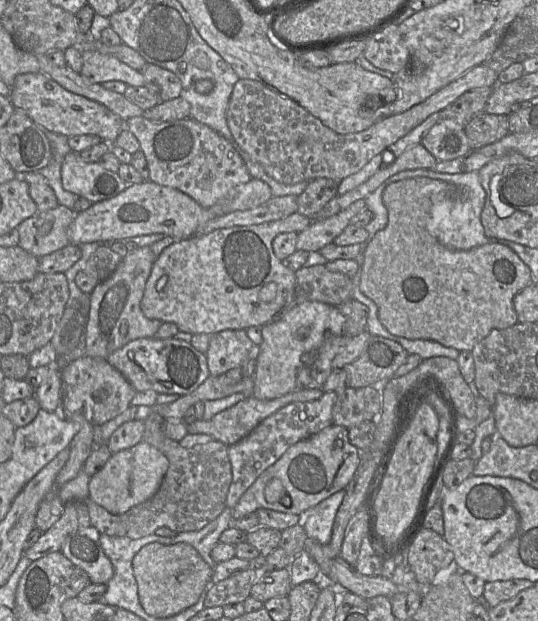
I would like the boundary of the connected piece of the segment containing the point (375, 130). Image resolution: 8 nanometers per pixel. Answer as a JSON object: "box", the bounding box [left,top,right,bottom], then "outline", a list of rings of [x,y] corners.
{"box":[226,64,498,185],"outline":[[[480,64],[404,112],[382,118],[363,131],[338,134],[288,96],[276,94],[258,81],[239,79],[230,97],[226,120],[235,142],[276,181],[287,185],[316,178],[340,182],[464,93],[497,83],[498,73]]]}

